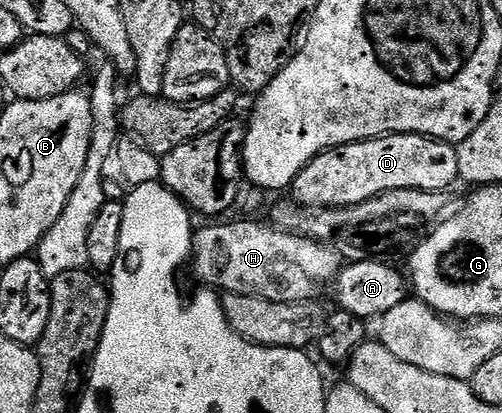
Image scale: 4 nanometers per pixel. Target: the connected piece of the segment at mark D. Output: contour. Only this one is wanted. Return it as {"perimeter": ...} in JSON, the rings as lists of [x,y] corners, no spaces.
{"perimeter":[[[383,134],[380,138],[371,138],[370,140],[362,140],[361,142],[351,142],[345,146],[335,146],[332,150],[323,150],[314,161],[306,164],[306,168],[302,168],[302,172],[298,172],[296,179],[292,181],[290,187],[291,201],[295,205],[311,212],[313,210],[343,210],[346,206],[357,206],[366,200],[370,200],[374,196],[378,196],[382,192],[394,192],[398,188],[418,188],[419,190],[434,190],[444,192],[447,186],[457,184],[459,179],[458,156],[456,155],[457,147],[451,142],[440,142],[436,138],[429,138],[427,134]]]}

